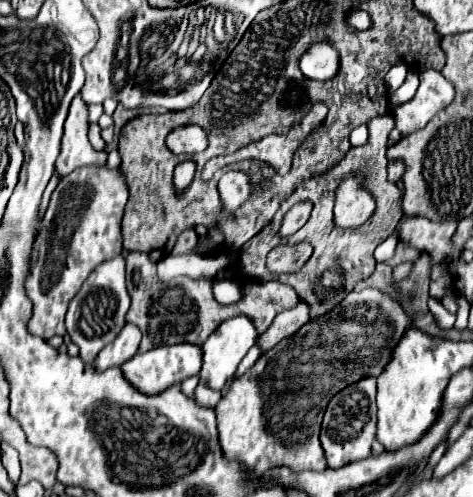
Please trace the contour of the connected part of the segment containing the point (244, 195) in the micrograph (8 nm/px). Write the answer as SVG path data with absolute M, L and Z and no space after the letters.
M229 170L219 180L219 196L221 196L221 210L235 212L255 190L251 184L251 174L243 170Z

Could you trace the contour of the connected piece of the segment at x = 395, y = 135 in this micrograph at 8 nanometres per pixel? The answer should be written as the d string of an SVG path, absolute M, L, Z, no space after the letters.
M427 70L419 74L419 90L413 100L403 106L393 106L391 114L395 118L395 126L389 134L389 140L397 142L421 128L443 108L447 108L455 98L455 86L437 70Z

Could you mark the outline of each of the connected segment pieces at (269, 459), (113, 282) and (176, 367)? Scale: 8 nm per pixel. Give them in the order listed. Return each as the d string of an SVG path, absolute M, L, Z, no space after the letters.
M373 288L349 292L333 310L315 320L309 320L309 324L301 326L293 336L261 354L249 372L233 380L229 392L215 406L223 456L227 460L239 462L241 468L253 476L267 474L283 466L287 466L291 472L327 470L329 466L319 442L319 430L329 400L339 390L365 376L379 376L391 360L391 352L407 326L411 326L411 320L405 316L401 306L387 294Z
M117 256L117 258L105 260L89 274L81 290L73 296L65 316L67 334L71 336L73 344L79 346L81 350L79 356L83 358L83 362L91 364L95 356L117 338L117 334L125 326L125 314L129 310L129 304L131 304L131 298L125 288L125 258Z
M175 344L175 346L159 346L151 352L145 352L145 354L135 354L131 360L127 360L121 366L121 370L123 370L123 376L127 380L131 380L131 384L141 394L157 396L163 390L167 390L169 386L195 376L199 372L199 364L201 364L201 348L199 346Z

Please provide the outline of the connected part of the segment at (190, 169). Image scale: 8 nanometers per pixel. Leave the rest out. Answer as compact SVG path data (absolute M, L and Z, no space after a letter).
M185 160L185 162L179 162L177 166L175 166L175 170L173 170L173 188L175 188L175 192L185 192L187 188L189 188L189 184L191 184L191 180L193 180L193 176L195 176L196 165L193 160Z

